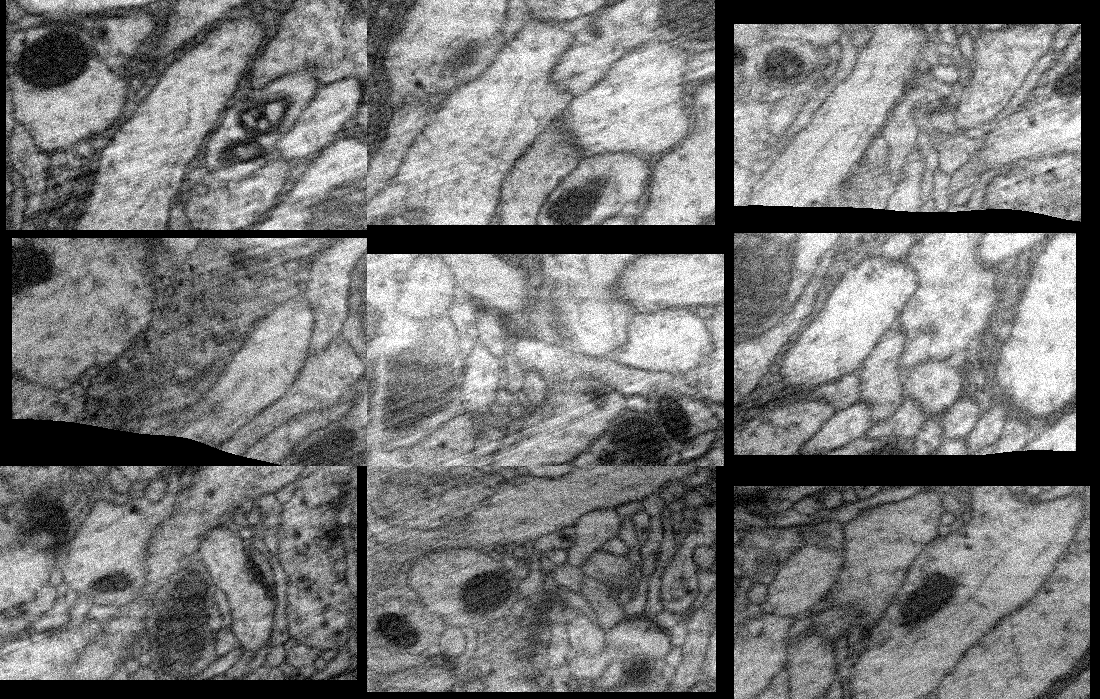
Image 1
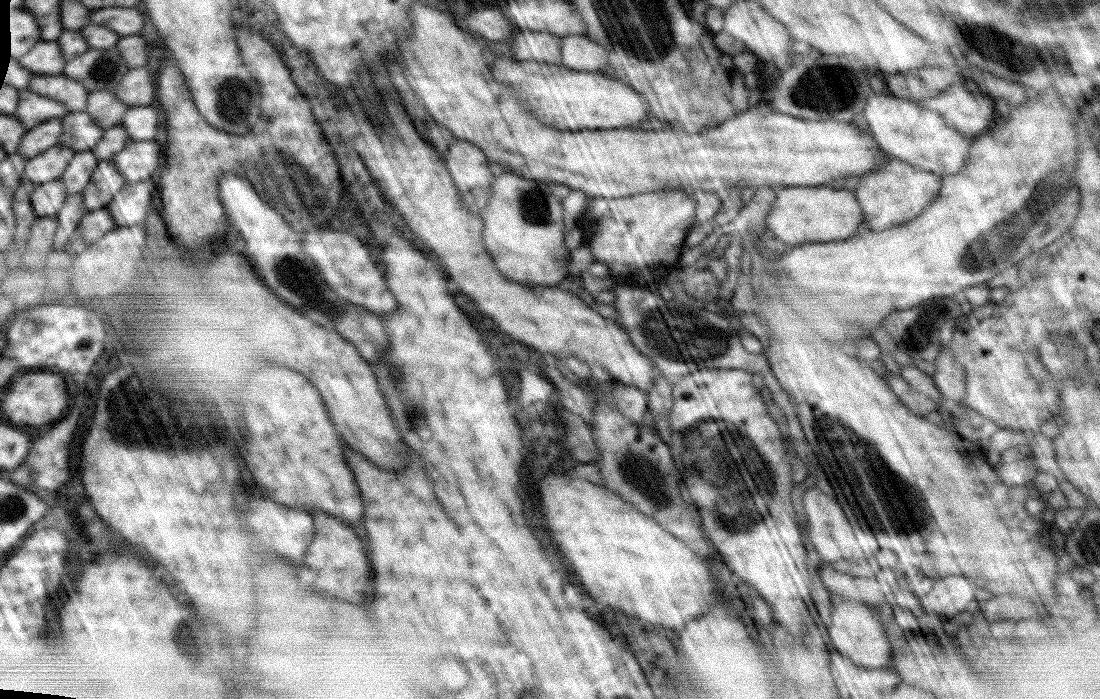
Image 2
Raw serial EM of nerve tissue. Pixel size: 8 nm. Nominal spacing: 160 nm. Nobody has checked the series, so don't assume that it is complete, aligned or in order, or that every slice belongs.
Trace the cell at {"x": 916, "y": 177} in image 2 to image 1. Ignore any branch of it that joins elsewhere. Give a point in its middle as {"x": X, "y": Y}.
{"x": 674, "y": 339}

